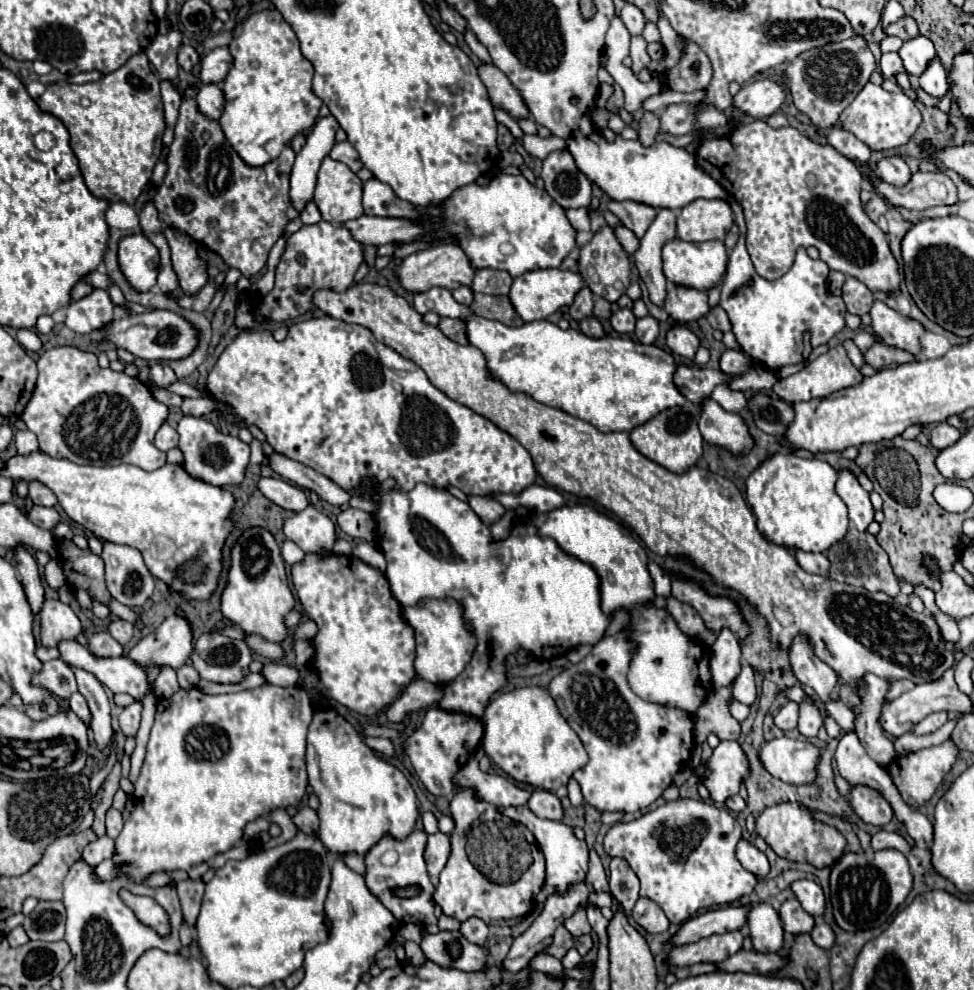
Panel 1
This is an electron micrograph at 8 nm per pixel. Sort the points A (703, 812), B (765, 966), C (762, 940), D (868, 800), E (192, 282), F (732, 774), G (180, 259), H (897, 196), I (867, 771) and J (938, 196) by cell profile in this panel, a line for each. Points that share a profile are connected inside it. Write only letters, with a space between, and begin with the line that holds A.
A
B
C
D
E G
F
H J
I

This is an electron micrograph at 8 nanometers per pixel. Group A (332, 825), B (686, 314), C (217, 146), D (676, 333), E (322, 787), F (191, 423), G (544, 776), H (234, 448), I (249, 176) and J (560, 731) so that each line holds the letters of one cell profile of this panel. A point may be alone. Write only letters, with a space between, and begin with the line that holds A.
A E
B
C I
D
F H
G J

